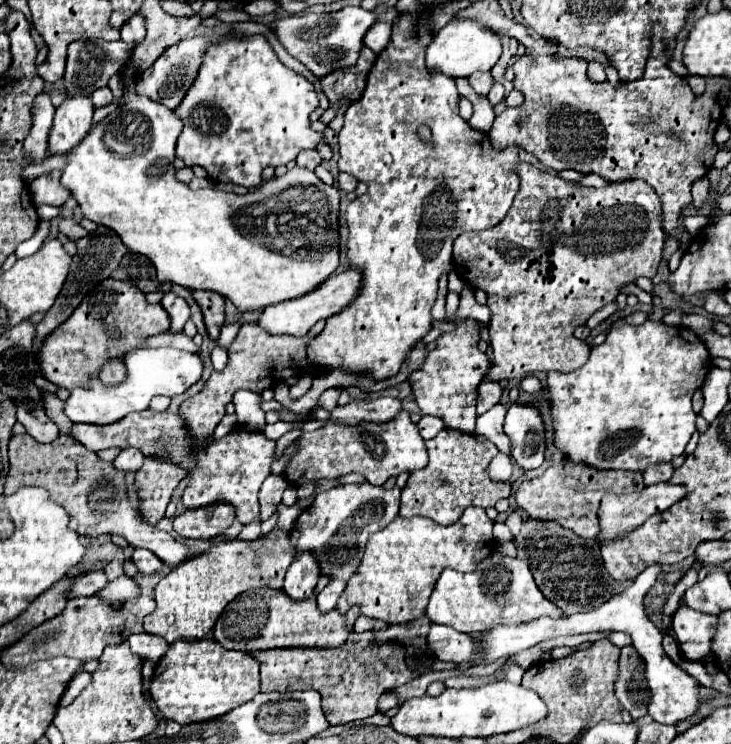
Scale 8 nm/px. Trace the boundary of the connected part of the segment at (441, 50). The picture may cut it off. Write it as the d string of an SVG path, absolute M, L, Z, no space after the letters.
M449 22L443 26L427 46L427 68L431 72L441 72L447 76L471 76L477 70L491 70L501 56L501 42L499 36L487 28L481 28L477 22Z

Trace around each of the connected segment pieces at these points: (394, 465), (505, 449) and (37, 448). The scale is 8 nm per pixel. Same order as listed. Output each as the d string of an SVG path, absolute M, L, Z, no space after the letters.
M315 406L315 420L321 426L313 432L307 432L295 440L295 452L287 460L287 468L283 476L289 484L301 486L319 478L341 478L347 474L363 474L371 484L383 484L389 476L399 476L401 472L413 472L417 468L427 466L427 450L425 442L417 432L415 422L411 422L409 412L403 410L397 420L389 420L389 424L353 424L343 426L331 422L331 412Z
M501 400L497 402L489 412L485 412L483 416L477 418L477 428L475 428L475 434L481 434L485 436L487 440L495 442L499 452L511 456L511 442L509 438L505 436L503 432L503 418L505 418L505 412L507 412L507 402Z
M53 392L53 420L59 424L61 428L61 434L57 440L53 440L51 444L39 444L37 440L33 440L29 434L19 434L19 436L13 436L9 440L9 474L7 474L7 480L5 480L5 494L13 494L17 492L21 486L41 486L45 488L53 502L61 504L69 516L71 516L71 530L75 530L77 534L85 534L85 536L99 536L99 534L119 534L123 536L131 546L141 546L141 548L147 548L151 550L155 556L159 556L163 562L171 564L171 566L177 566L181 564L183 560L187 560L191 554L187 550L185 544L177 542L171 534L159 530L157 526L149 524L141 512L137 508L131 506L129 502L129 496L127 496L127 484L125 484L125 472L113 468L113 464L101 460L95 452L87 450L81 442L69 438L65 432L69 430L69 424L71 420L67 416L63 416L63 402L55 396Z

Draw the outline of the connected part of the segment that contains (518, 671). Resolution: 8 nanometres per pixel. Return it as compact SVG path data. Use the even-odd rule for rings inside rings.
M507 660L507 662L503 664L503 678L499 678L499 680L507 680L507 682L513 682L513 684L521 684L523 672L525 672L525 670L523 670L519 664Z

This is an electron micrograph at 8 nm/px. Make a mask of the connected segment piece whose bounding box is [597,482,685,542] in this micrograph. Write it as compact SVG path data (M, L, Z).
M661 482L661 484L655 484L655 486L647 486L647 488L643 488L637 494L619 494L619 496L607 494L607 496L603 496L605 500L601 500L601 508L599 508L601 532L597 536L597 542L607 540L607 538L625 536L629 530L633 530L639 524L643 524L651 514L667 510L669 506L673 506L683 496L685 496L685 488L683 486L673 486L669 482Z

